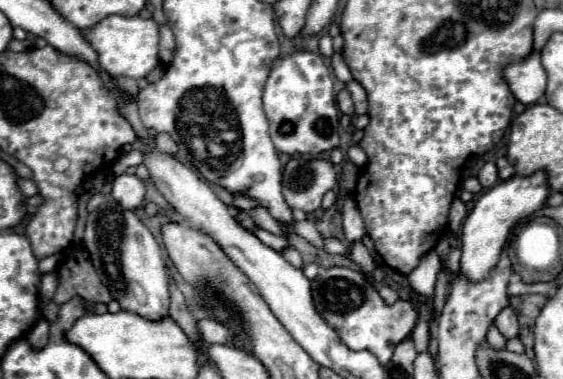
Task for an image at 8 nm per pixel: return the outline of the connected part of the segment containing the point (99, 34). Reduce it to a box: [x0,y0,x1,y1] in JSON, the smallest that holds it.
[83,16,159,78]

